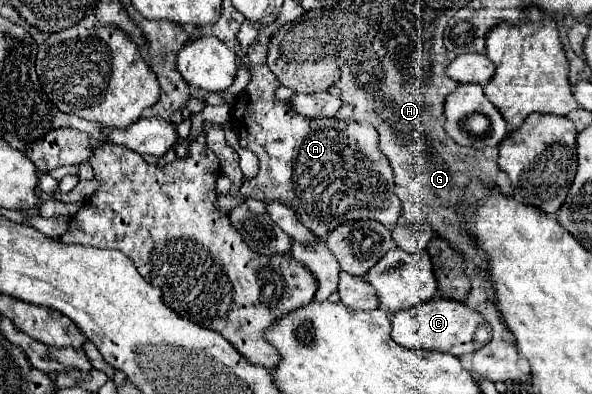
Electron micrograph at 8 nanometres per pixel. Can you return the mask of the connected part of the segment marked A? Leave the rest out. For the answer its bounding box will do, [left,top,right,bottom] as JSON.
[232,43,400,239]

